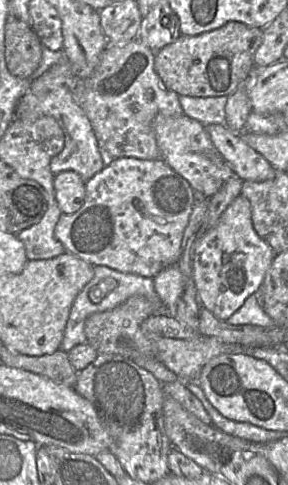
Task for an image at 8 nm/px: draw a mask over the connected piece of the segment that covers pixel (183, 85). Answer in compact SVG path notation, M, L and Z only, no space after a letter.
M231 21L218 29L200 35L181 35L175 42L155 53L154 69L164 85L179 96L217 97L229 96L250 76L254 68L254 56L263 40L263 29Z

